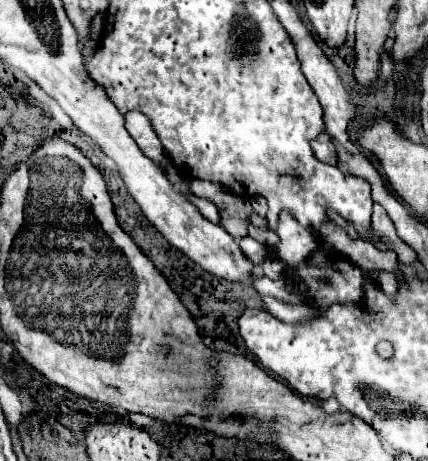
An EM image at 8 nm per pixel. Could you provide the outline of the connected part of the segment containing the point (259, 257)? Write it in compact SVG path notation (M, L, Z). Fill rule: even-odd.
M243 238L239 240L239 248L241 252L245 254L247 260L253 262L253 266L261 266L265 262L265 256L267 256L267 248L259 242L255 242L253 238Z

